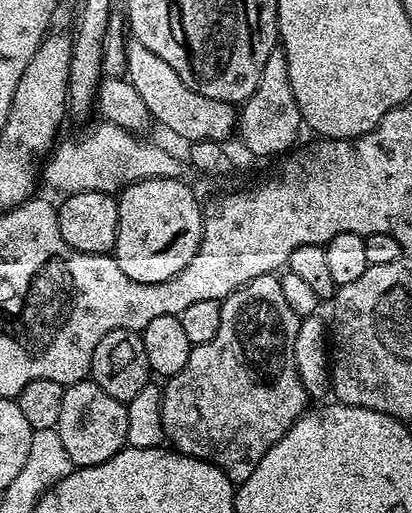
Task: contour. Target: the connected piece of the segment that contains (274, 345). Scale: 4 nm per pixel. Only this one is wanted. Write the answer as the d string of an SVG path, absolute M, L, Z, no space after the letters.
M276 273L258 275L258 279L250 279L242 288L232 290L220 310L222 323L218 326L218 335L214 335L210 343L193 345L186 367L182 367L178 375L167 378L162 389L162 423L167 444L175 452L208 461L233 483L239 483L250 479L254 467L262 463L262 455L266 455L309 408L310 398L302 387L294 359L294 343L302 318L290 311Z

